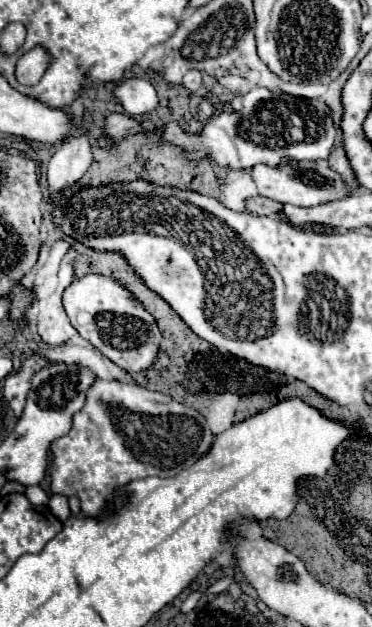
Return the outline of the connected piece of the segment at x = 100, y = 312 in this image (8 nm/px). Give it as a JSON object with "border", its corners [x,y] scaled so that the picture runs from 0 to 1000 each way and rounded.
{"border":[[[223,439],[202,445],[169,467],[169,490],[191,509],[191,518],[261,553],[282,569],[347,595],[390,592],[411,582],[427,563],[433,528],[406,499],[347,467],[325,451],[282,439]]]}

